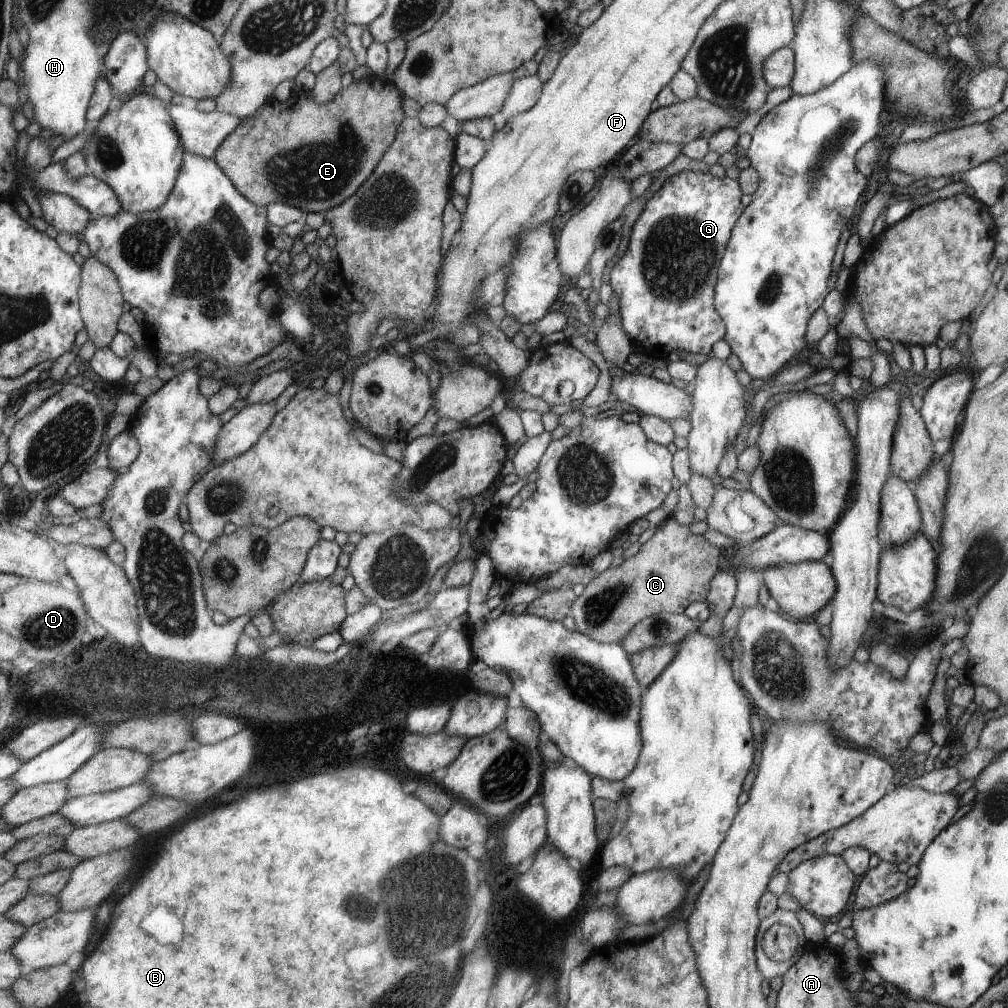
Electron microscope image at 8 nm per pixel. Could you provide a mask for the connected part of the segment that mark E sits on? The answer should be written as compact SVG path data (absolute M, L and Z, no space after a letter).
M370 76L370 78L349 84L347 87L340 89L340 92L329 102L320 104L313 98L312 92L306 92L305 90L296 90L295 93L287 100L274 100L264 103L256 113L245 117L241 125L232 134L229 134L222 144L218 147L218 150L214 153L213 159L218 163L223 171L233 181L233 185L237 187L239 191L253 203L257 203L258 206L267 206L273 203L286 203L292 206L301 208L304 213L320 212L325 213L335 206L341 205L347 198L353 196L362 184L368 180L369 176L377 168L377 164L382 160L382 157L388 152L390 145L397 138L397 130L400 128L402 121L404 121L404 112L402 112L402 102L404 102L404 96L402 91L392 84L386 84L382 80L378 80L378 76Z

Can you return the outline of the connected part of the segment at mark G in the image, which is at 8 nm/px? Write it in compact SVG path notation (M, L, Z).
M682 171L666 178L662 187L645 202L645 207L631 228L627 250L610 272L610 286L613 288L613 294L619 300L619 317L621 318L623 329L629 334L634 346L642 348L645 357L665 360L672 350L680 350L680 348L688 352L694 352L694 354L710 355L712 354L712 346L725 338L725 322L714 306L715 286L718 282L717 268L726 252L727 242L730 240L732 229L741 217L742 210L744 210L744 206L740 202L742 191L741 185L736 179L732 180L727 176L718 178L717 175L713 175L710 172Z

